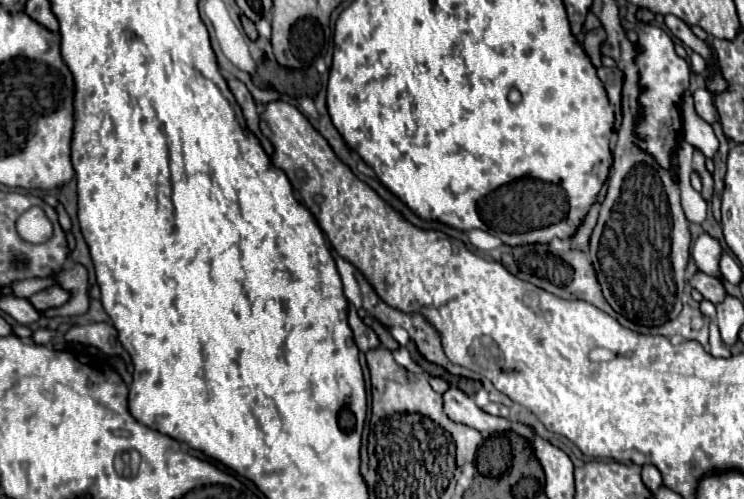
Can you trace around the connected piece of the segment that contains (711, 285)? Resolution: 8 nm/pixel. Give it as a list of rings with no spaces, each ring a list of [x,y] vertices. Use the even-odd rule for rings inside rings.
[[[695,272],[695,274],[691,276],[689,284],[691,284],[695,290],[699,290],[705,300],[709,300],[709,302],[713,302],[713,304],[717,304],[719,300],[723,300],[723,296],[725,296],[725,288],[721,286],[721,282],[719,282],[717,278],[713,278],[713,276],[703,274],[703,272]]]

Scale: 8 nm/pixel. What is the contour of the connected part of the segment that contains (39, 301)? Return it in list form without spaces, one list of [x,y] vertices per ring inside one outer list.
[[[53,284],[51,288],[47,290],[41,290],[37,292],[35,296],[31,296],[31,304],[41,312],[41,310],[47,310],[47,308],[55,308],[55,306],[63,306],[67,300],[69,300],[69,290],[61,288],[59,284]]]

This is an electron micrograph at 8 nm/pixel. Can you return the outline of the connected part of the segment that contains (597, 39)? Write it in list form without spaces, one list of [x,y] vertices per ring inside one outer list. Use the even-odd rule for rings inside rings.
[[[599,28],[599,30],[591,30],[591,32],[587,32],[585,42],[583,42],[583,48],[585,48],[585,52],[587,52],[587,56],[591,58],[591,62],[593,62],[595,68],[601,66],[599,44],[601,44],[603,40],[605,40],[605,32],[603,32],[603,28]]]

